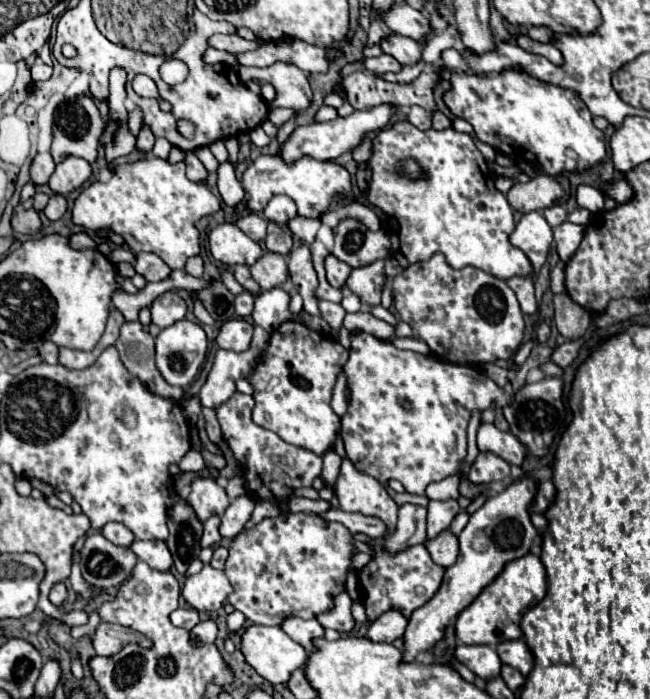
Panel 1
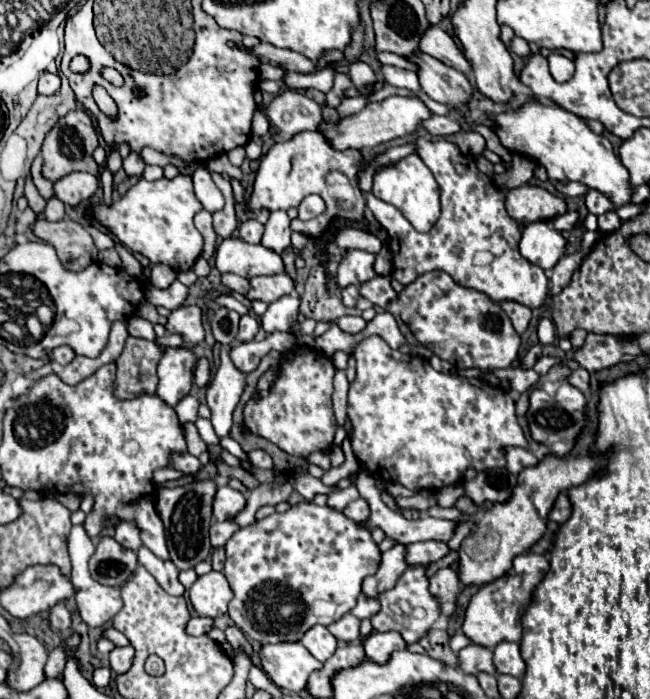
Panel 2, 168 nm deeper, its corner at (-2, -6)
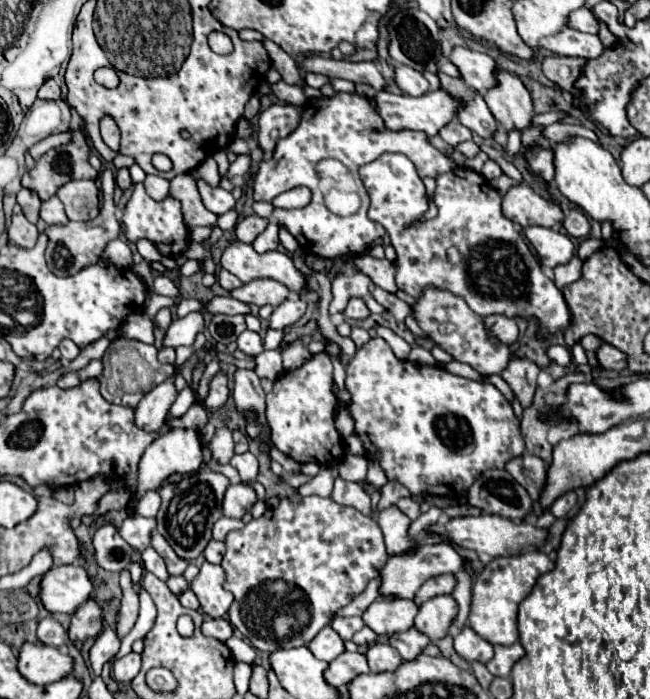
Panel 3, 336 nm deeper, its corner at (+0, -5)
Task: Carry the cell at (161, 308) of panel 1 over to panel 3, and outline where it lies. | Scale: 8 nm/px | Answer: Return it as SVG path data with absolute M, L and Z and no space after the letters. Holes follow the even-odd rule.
M212 297L208 303L204 303L202 307L202 313L212 313L212 315L218 315L218 313L226 313L226 315L246 315L250 313L248 305L234 299L234 297Z

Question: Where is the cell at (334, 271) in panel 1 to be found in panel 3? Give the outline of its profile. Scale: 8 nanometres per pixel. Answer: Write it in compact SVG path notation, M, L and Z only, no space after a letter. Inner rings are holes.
M350 299L348 307L344 309L344 315L346 315L348 319L364 319L364 317L370 315L370 311L368 311L368 307L364 305L362 299Z

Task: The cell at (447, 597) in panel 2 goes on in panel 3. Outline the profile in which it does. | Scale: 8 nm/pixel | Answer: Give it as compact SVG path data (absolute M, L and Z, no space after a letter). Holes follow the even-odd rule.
M450 593L436 595L420 605L420 611L414 619L414 627L426 633L434 641L448 633L456 613L458 613L458 603Z

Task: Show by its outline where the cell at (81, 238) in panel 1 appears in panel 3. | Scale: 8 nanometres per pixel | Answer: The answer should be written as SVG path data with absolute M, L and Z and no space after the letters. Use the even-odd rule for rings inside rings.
M104 209L104 223L102 225L96 221L88 221L88 223L72 223L70 221L66 225L48 225L44 233L50 239L48 249L46 249L46 261L48 261L50 271L54 275L76 275L80 269L94 265L100 259L100 253L106 247L106 243L118 237L120 223L116 221L114 211ZM108 213L112 213L112 217Z

